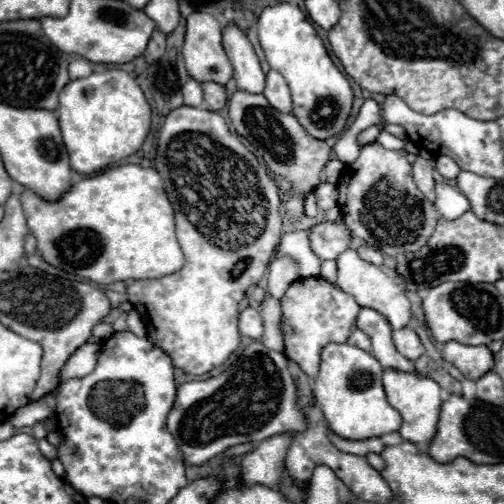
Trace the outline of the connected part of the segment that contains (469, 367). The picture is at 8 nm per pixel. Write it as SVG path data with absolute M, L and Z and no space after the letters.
M450 341L444 345L444 361L456 365L466 379L474 379L474 381L484 373L488 373L494 365L492 353L486 345L470 347L456 341Z

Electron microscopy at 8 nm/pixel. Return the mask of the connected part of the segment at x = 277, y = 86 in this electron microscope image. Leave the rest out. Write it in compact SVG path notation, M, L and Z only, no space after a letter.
M268 71L266 75L266 87L262 91L262 95L268 99L268 103L274 109L280 109L284 113L292 111L292 97L290 97L290 89L284 81L284 77L276 71Z

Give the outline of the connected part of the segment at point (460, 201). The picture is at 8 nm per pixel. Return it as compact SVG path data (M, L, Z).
M448 183L436 185L436 209L444 219L458 219L462 213L470 209L468 199L458 191L458 187L452 187Z

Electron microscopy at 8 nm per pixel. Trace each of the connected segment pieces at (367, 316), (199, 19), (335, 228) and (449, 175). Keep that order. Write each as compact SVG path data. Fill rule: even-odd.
M362 307L356 327L362 329L372 339L372 355L380 361L380 365L384 369L394 367L394 369L412 369L414 371L414 363L398 353L398 349L392 341L392 327L382 313Z
M192 13L186 21L188 25L182 47L186 71L200 83L212 81L226 85L232 77L232 63L224 57L224 49L220 45L220 23L210 13Z
M316 223L310 227L310 249L320 257L320 259L336 259L344 249L350 245L350 231L340 223Z
M436 157L436 171L444 177L444 179L456 179L460 173L460 167L456 165L456 161L452 161L450 157Z

